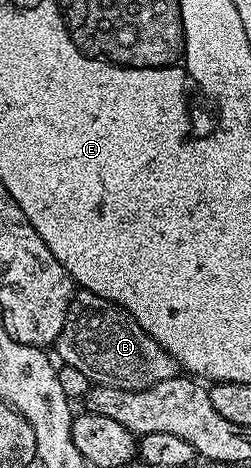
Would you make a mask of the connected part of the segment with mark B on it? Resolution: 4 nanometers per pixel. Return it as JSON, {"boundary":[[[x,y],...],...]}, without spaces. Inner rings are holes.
{"boundary":[[[80,289],[72,298],[71,306],[67,309],[63,331],[55,342],[53,350],[57,358],[59,353],[58,361],[62,365],[77,368],[77,372],[83,373],[96,386],[144,390],[176,377],[181,370],[175,358],[169,356],[169,352],[165,352],[165,348],[161,348],[161,344],[157,344],[157,340],[153,340],[153,336],[149,336],[149,332],[145,332],[145,328],[141,328],[141,324],[137,324],[137,320],[133,320],[122,306],[85,289]]]}

